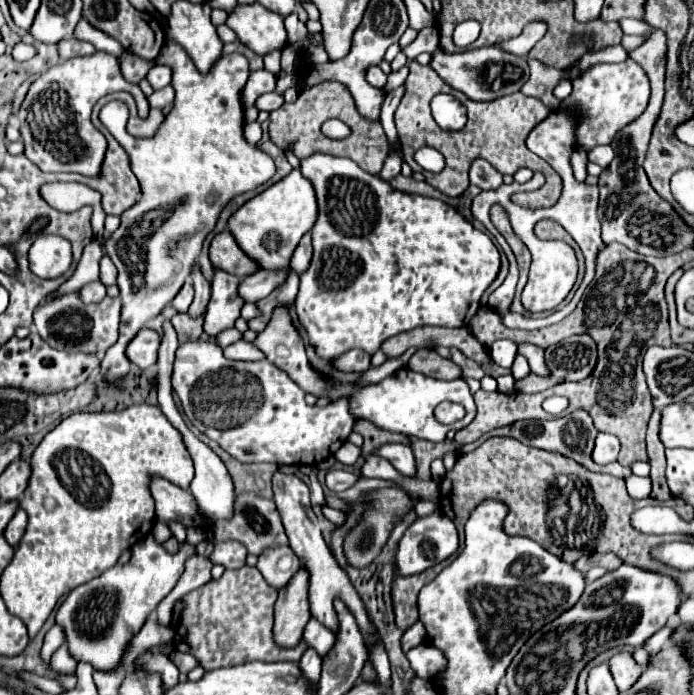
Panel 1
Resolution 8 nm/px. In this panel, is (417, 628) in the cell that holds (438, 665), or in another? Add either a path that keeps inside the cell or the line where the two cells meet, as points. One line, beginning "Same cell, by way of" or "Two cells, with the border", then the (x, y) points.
Two cells, with the border (405, 654), (410, 649), (413, 649), (416, 645), (419, 645), (420, 643), (426, 641)

